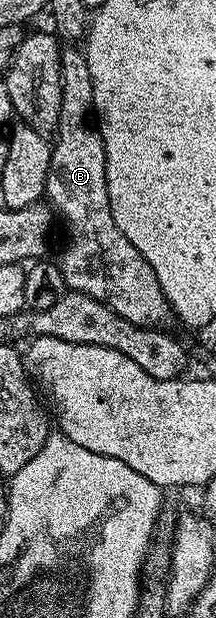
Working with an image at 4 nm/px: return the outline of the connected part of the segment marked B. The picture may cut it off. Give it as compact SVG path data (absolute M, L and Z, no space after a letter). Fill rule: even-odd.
M75 44L68 45L61 56L61 116L59 128L53 135L45 198L52 211L62 221L63 218L67 221L67 247L64 248L63 255L57 258L57 264L61 268L61 276L65 276L68 291L104 302L110 310L117 312L117 316L138 326L167 328L170 327L170 322L176 321L175 311L171 309L165 292L161 292L161 284L157 284L153 268L145 260L145 256L141 256L137 248L133 248L133 244L125 240L121 228L117 228L111 215L105 148L99 135L93 104L93 76L89 76L86 53Z

